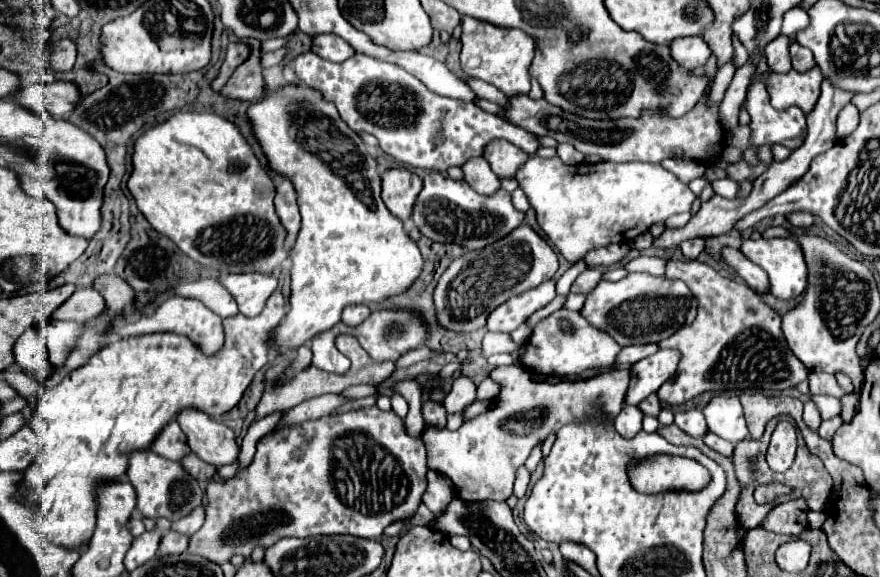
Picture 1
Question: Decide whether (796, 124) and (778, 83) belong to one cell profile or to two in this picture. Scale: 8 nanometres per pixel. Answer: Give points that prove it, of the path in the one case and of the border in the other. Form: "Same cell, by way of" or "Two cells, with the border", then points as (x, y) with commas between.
Two cells, with the border (750, 82), (758, 83), (758, 81), (762, 81), (766, 85), (771, 97), (771, 104), (777, 110), (784, 111), (792, 106), (798, 106), (807, 116)

